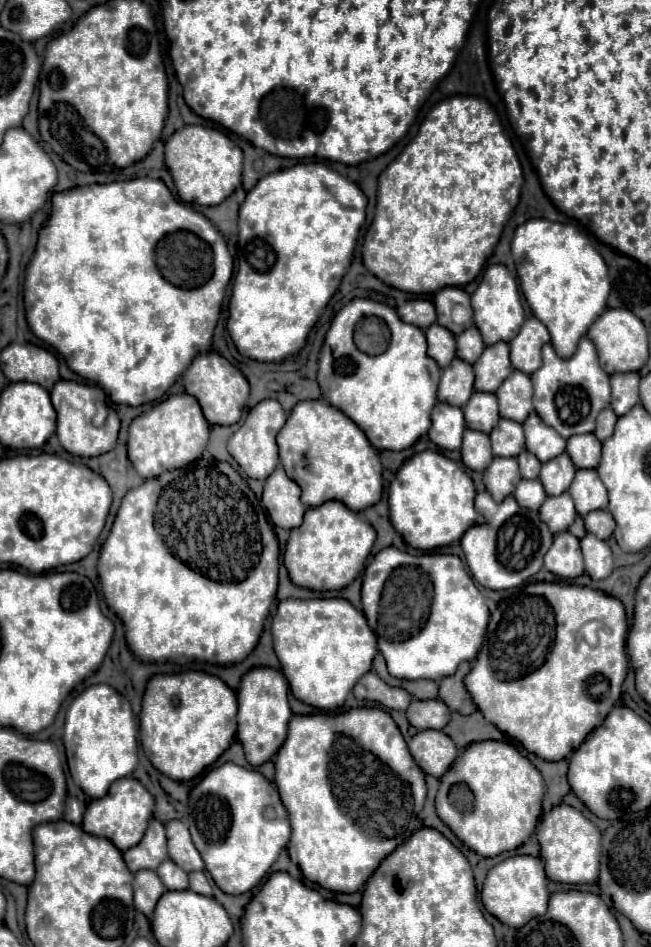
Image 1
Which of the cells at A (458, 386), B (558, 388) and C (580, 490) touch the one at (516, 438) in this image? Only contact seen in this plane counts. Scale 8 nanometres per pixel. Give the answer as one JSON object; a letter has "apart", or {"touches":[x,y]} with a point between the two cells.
{"A":"apart","B":"apart","C":"apart"}

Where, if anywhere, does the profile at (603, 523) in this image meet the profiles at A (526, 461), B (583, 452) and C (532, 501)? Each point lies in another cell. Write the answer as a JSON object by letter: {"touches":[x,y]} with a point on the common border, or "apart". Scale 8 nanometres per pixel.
{"A":"apart","B":"apart","C":"apart"}

